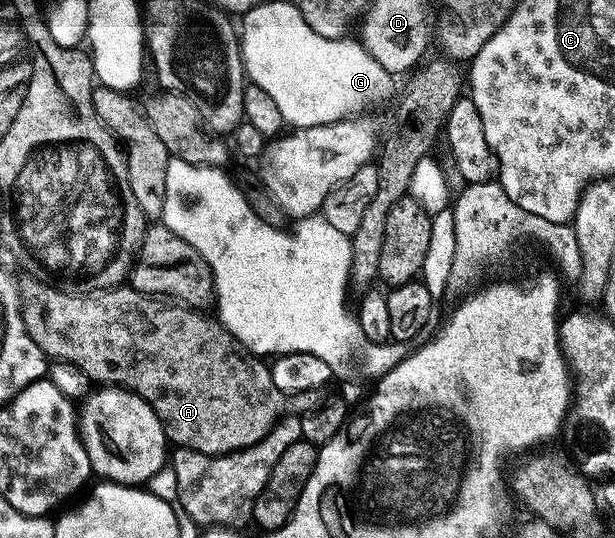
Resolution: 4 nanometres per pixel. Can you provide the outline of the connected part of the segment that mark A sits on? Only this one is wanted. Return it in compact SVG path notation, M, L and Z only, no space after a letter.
M20 277L17 285L19 288L19 311L23 314L25 328L37 344L37 348L41 348L48 359L72 362L74 366L79 366L81 372L85 372L85 376L92 383L110 384L124 390L131 390L137 396L141 396L141 400L148 402L155 415L161 420L163 431L167 433L168 443L174 444L176 447L184 450L196 450L202 454L232 454L234 450L243 450L246 446L260 442L284 414L304 414L317 408L321 401L321 394L318 390L305 390L288 395L281 392L281 388L277 388L277 384L273 384L271 367L262 357L252 354L249 350L244 350L242 344L223 327L222 322L214 317L206 318L208 316L206 313L194 308L188 308L182 304L164 304L158 297L137 292L129 284L115 286L112 290L95 290L92 294L68 292L63 288L58 290L57 287L50 286L47 282L38 282L35 278Z

